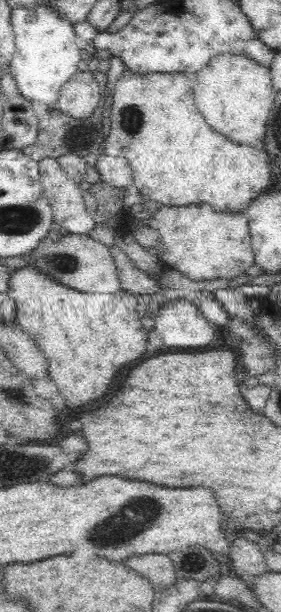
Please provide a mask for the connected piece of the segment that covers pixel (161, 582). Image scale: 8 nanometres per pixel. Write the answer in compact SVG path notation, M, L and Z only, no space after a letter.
M148 553L142 556L130 556L126 558L126 566L146 576L152 582L154 590L170 587L176 578L173 562L165 554Z

